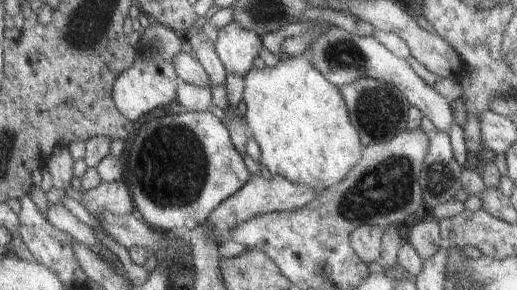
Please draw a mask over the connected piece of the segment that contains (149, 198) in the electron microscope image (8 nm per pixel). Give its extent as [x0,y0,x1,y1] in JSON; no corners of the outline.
[122,110,252,232]

